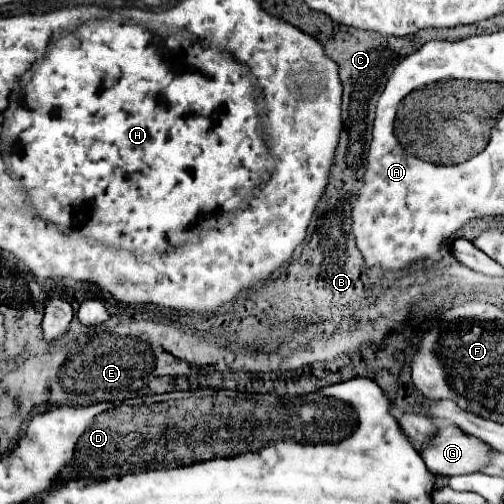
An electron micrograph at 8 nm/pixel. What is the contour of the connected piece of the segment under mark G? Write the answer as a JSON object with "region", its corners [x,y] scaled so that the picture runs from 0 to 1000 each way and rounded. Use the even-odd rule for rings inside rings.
{"region":[[[903,843],[871,847],[855,883],[835,887],[835,907],[863,942],[919,942],[954,935],[970,923],[974,899],[974,883],[919,859]]]}

